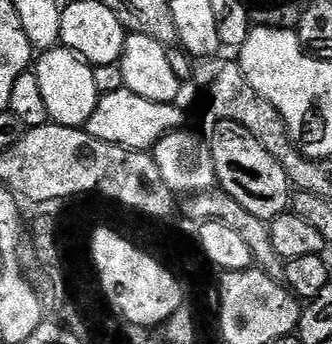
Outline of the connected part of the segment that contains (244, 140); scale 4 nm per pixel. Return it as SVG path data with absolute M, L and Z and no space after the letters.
M219 121L217 125L208 137L210 155L218 177L217 185L232 196L236 204L248 208L252 216L267 224L276 216L287 213L292 202L292 187L276 156L272 156L272 152L268 152L268 148L264 148L264 144L260 144L252 132L248 132L248 128L235 122Z

